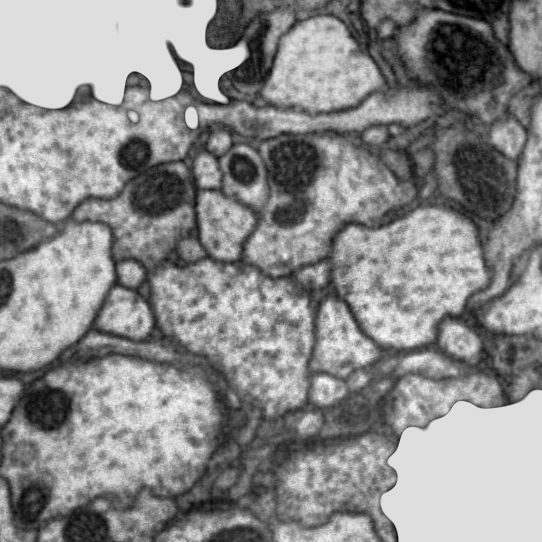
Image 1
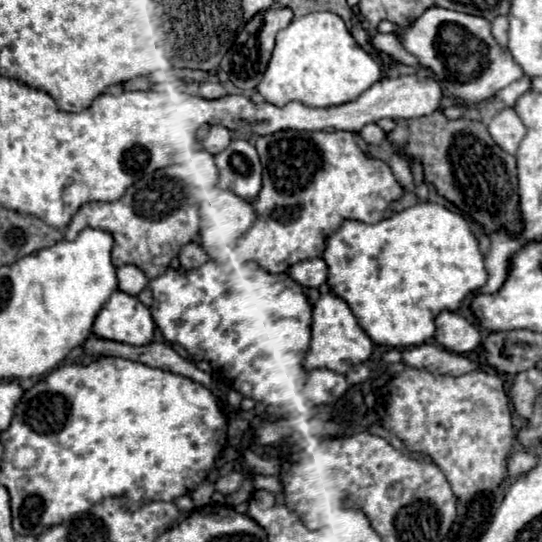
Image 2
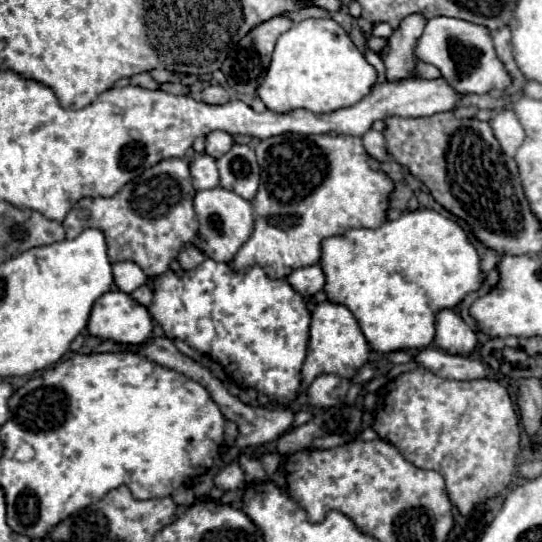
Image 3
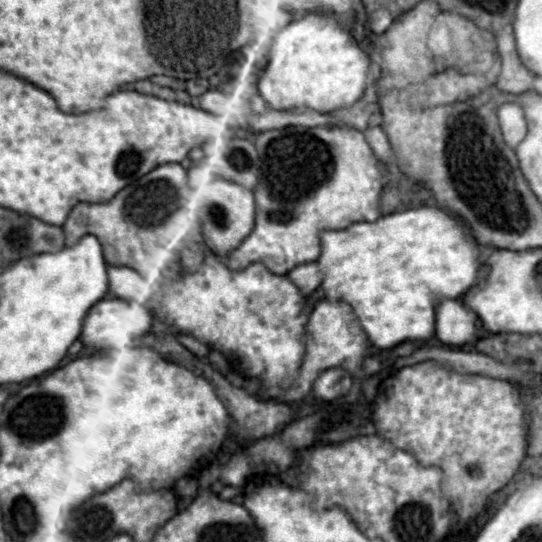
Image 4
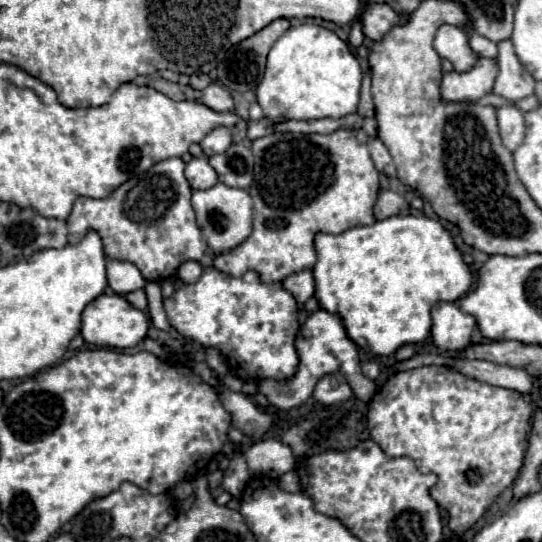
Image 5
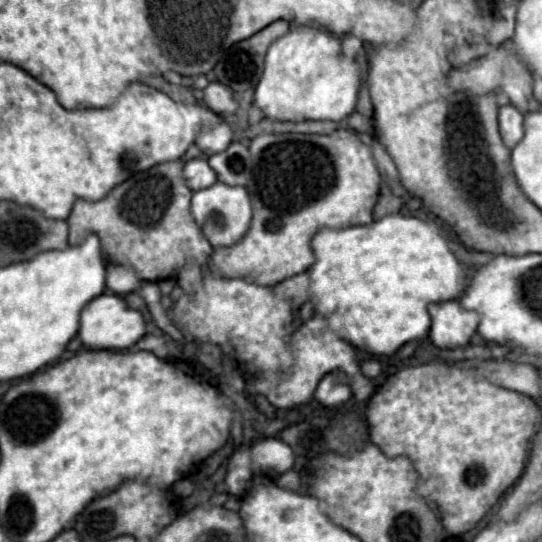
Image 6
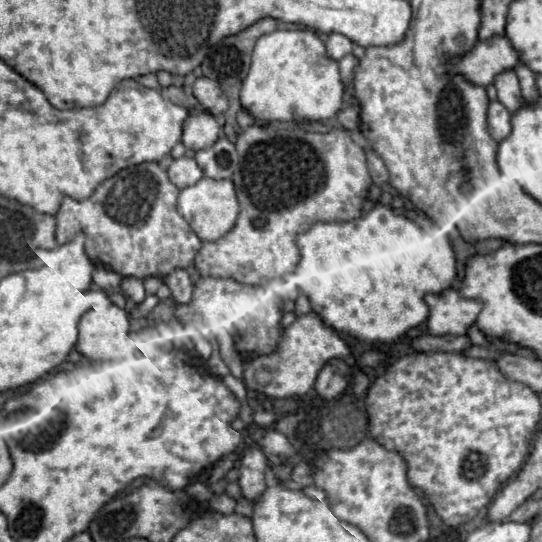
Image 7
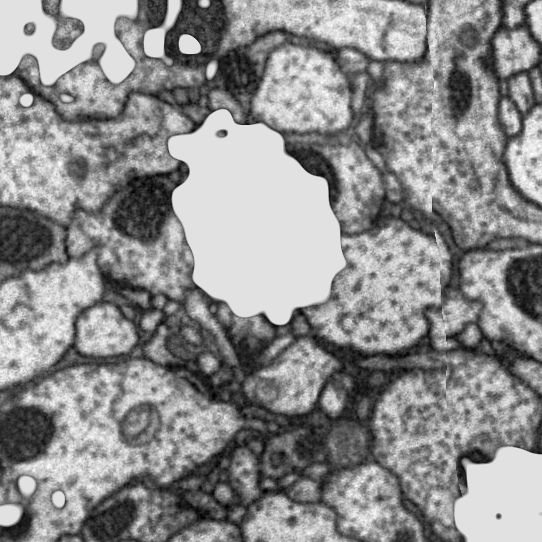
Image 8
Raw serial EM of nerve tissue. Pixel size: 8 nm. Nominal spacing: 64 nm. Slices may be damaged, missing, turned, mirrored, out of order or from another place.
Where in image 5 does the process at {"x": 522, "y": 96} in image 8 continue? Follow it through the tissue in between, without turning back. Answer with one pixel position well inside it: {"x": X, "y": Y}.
{"x": 512, "y": 83}

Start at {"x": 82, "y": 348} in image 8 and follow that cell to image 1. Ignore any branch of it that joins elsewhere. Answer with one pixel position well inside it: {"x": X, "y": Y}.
{"x": 126, "y": 313}

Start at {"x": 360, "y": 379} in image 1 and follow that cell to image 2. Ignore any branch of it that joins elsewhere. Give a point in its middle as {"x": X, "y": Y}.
{"x": 359, "y": 374}

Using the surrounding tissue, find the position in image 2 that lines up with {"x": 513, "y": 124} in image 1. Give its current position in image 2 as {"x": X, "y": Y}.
{"x": 512, "y": 120}

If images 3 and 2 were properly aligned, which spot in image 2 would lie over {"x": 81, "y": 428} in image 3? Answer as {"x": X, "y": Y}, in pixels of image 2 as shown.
{"x": 82, "y": 432}

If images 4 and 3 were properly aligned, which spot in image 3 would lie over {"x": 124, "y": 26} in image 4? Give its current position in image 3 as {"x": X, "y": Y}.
{"x": 126, "y": 20}

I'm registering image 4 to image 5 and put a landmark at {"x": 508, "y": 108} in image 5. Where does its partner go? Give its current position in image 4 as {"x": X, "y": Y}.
{"x": 510, "y": 102}

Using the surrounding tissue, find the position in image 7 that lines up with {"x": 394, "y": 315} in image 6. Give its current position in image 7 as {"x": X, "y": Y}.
{"x": 393, "y": 306}

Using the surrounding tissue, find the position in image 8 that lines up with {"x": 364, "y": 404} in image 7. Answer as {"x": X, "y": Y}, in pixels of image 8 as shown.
{"x": 366, "y": 421}

